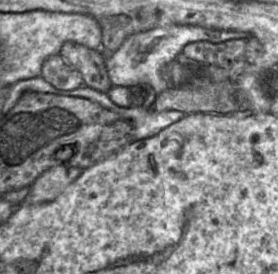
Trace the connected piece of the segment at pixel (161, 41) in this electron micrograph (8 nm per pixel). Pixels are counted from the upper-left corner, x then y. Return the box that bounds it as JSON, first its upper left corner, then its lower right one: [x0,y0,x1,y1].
[105,25,248,96]

